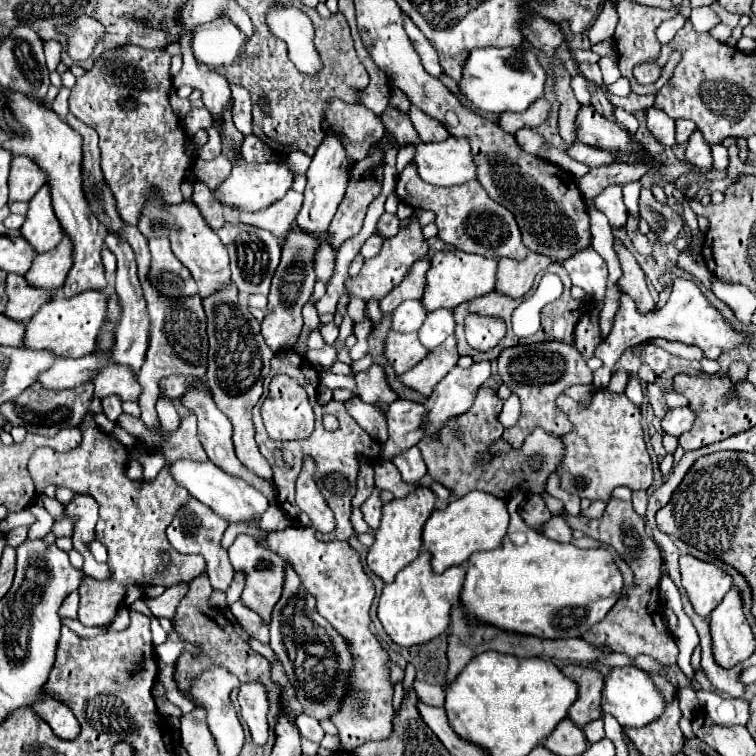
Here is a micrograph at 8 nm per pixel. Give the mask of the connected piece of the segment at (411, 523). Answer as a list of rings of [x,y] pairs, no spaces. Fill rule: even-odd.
[[[420,487],[408,499],[394,499],[382,507],[382,521],[374,533],[374,543],[368,549],[366,563],[372,573],[376,573],[384,583],[392,583],[396,573],[402,571],[408,563],[412,563],[422,549],[422,529],[426,519],[430,517],[436,505],[436,495],[428,487]]]

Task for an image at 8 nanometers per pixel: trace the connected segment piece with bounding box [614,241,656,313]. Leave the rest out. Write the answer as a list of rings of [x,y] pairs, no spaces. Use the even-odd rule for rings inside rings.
[[[614,241],[614,247],[616,247],[616,253],[620,257],[620,263],[622,263],[622,279],[620,279],[620,289],[624,293],[628,293],[634,303],[636,303],[636,309],[640,313],[650,313],[650,311],[656,311],[656,305],[654,305],[654,299],[648,291],[648,285],[646,285],[646,277],[644,277],[644,271],[640,269],[640,265],[636,263],[634,255],[620,243],[620,241]]]

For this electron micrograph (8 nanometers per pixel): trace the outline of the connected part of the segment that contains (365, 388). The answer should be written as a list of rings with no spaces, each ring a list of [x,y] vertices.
[[[372,365],[368,371],[362,371],[356,375],[356,385],[360,399],[366,403],[392,403],[398,399],[398,395],[388,387],[384,369],[380,365]]]

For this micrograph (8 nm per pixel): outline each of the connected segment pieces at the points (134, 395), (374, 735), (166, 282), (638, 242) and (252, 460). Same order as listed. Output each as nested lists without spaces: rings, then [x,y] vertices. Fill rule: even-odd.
[[[114,363],[102,367],[102,371],[94,377],[94,387],[94,395],[98,399],[116,395],[120,401],[132,401],[140,397],[140,385],[132,379],[132,371]]]
[[[288,527],[282,531],[276,531],[268,537],[266,547],[278,553],[280,557],[286,557],[296,567],[296,573],[302,579],[302,585],[310,591],[310,595],[318,603],[318,613],[336,627],[340,635],[348,639],[354,653],[354,669],[352,669],[352,681],[348,695],[342,703],[340,713],[332,717],[332,723],[340,731],[340,743],[344,749],[354,751],[360,743],[384,739],[392,731],[392,695],[394,687],[388,679],[388,655],[380,647],[378,639],[370,633],[370,605],[374,599],[374,585],[370,577],[364,573],[360,565],[358,553],[350,547],[348,541],[318,541],[314,537],[312,527]]]
[[[150,239],[152,253],[152,271],[150,279],[156,283],[158,291],[168,297],[188,297],[196,293],[196,281],[190,271],[178,261],[170,249],[168,239]]]
[[[628,213],[628,237],[632,239],[632,245],[636,247],[636,251],[640,251],[642,255],[652,253],[652,243],[648,241],[646,235],[642,235],[638,231],[638,219],[634,215],[630,215],[630,213]]]
[[[226,287],[224,291],[220,291],[220,295],[204,299],[204,311],[208,315],[208,341],[210,341],[208,371],[206,371],[208,387],[212,389],[218,409],[226,413],[234,425],[232,441],[236,457],[256,477],[272,481],[270,463],[258,451],[258,445],[254,441],[252,407],[258,403],[262,395],[262,383],[270,373],[270,359],[274,353],[268,351],[268,345],[260,335],[260,323],[254,319],[252,313],[240,307],[236,287]]]

